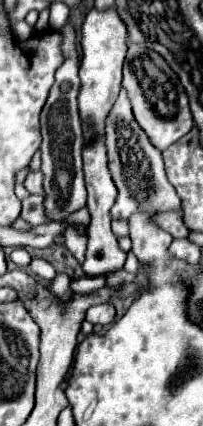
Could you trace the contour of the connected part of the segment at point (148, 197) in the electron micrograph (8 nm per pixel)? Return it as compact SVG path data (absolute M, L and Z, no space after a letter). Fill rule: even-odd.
M120 90L118 100L114 102L112 110L106 118L106 148L108 148L108 168L112 168L112 178L118 188L118 200L112 206L112 218L128 220L134 212L166 212L166 210L178 210L180 198L174 190L174 186L166 178L162 152L150 144L150 138L142 128L138 128L138 122L134 120L130 100L126 96L126 90Z

